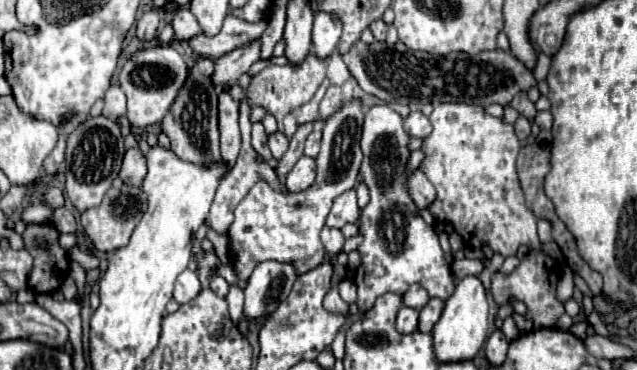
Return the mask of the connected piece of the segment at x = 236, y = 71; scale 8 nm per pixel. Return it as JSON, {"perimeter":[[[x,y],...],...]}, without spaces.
{"perimeter":[[[260,40],[248,42],[242,48],[236,48],[230,54],[216,58],[214,60],[214,86],[218,86],[218,90],[230,90],[256,60],[260,60]]]}

